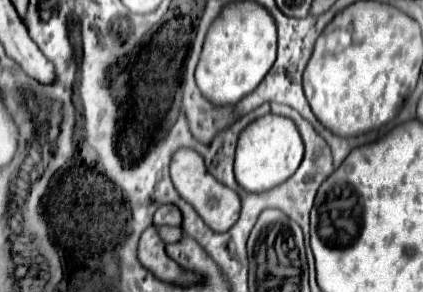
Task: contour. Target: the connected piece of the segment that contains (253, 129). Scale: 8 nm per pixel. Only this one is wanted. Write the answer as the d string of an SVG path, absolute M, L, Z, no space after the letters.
M265 115L247 125L237 143L235 153L235 179L247 193L269 191L287 181L303 159L303 141L295 123L281 115Z

